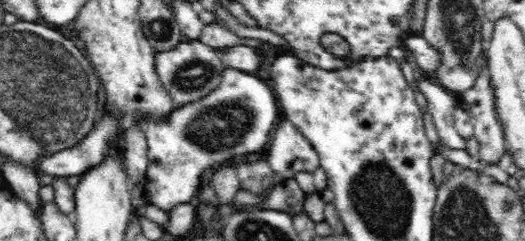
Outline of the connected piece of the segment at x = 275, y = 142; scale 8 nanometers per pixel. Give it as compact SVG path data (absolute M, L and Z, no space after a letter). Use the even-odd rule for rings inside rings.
M285 116L271 135L265 158L280 180L295 179L297 172L312 174L320 167L317 151Z

